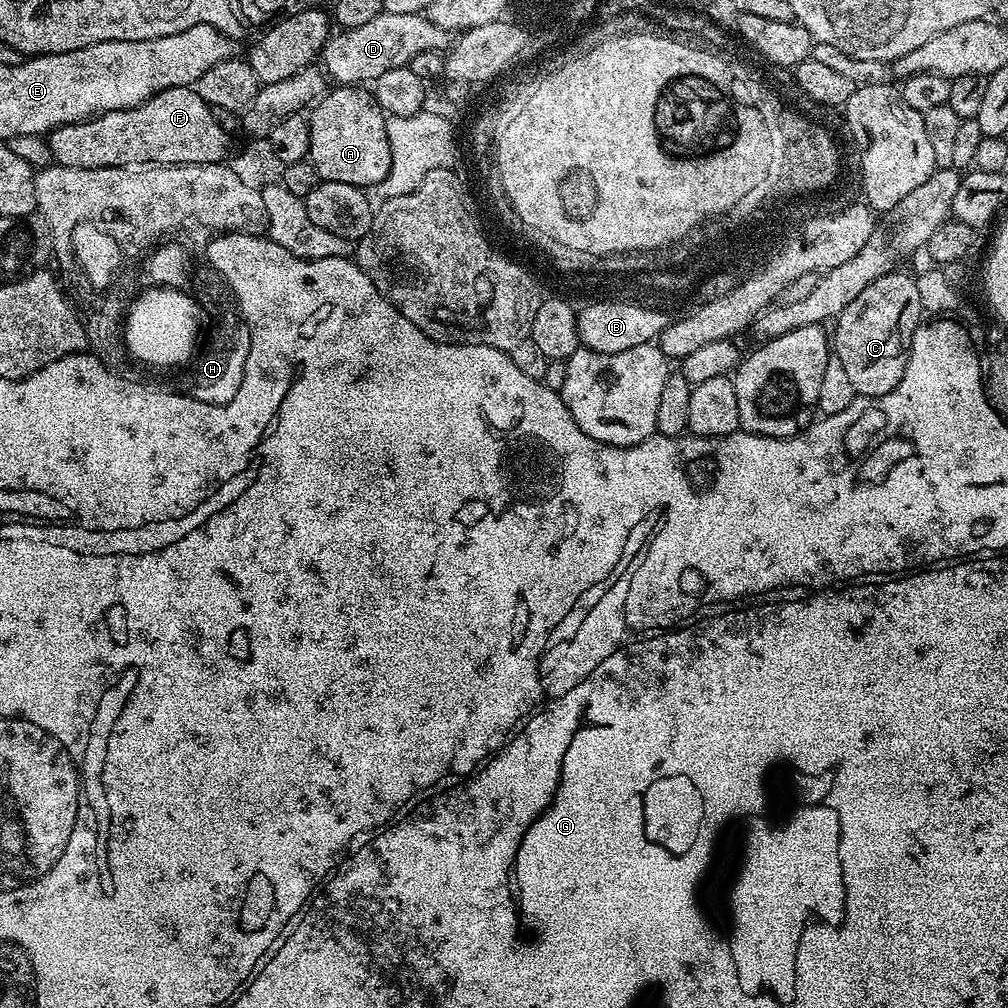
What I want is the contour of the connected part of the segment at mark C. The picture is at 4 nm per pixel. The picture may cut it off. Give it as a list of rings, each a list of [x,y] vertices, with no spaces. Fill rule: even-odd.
[[[903,270],[878,278],[835,317],[834,355],[846,370],[857,396],[890,394],[902,382],[912,339],[922,323],[918,286]]]

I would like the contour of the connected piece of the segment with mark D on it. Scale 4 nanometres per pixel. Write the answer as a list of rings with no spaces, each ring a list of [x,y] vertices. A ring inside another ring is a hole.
[[[382,11],[366,25],[339,31],[329,37],[320,60],[325,73],[342,86],[374,82],[378,77],[396,68],[407,67],[420,53],[447,51],[453,35],[438,26],[423,13],[394,14]]]

